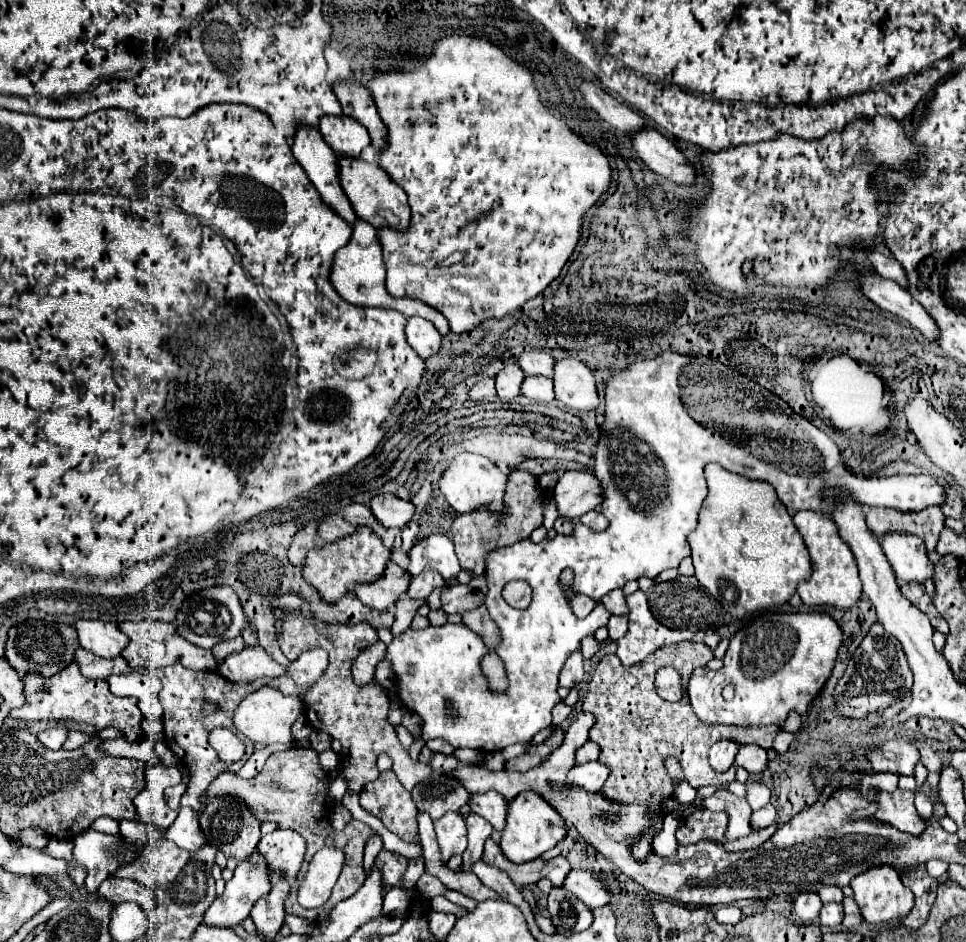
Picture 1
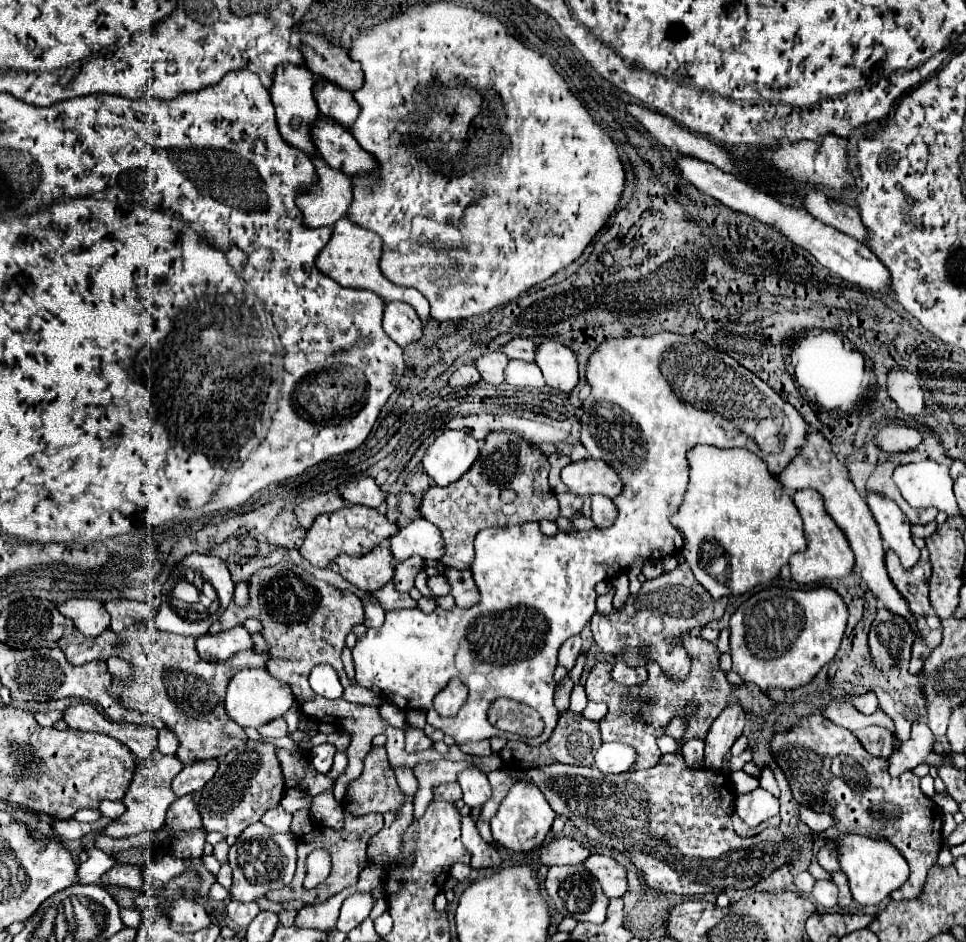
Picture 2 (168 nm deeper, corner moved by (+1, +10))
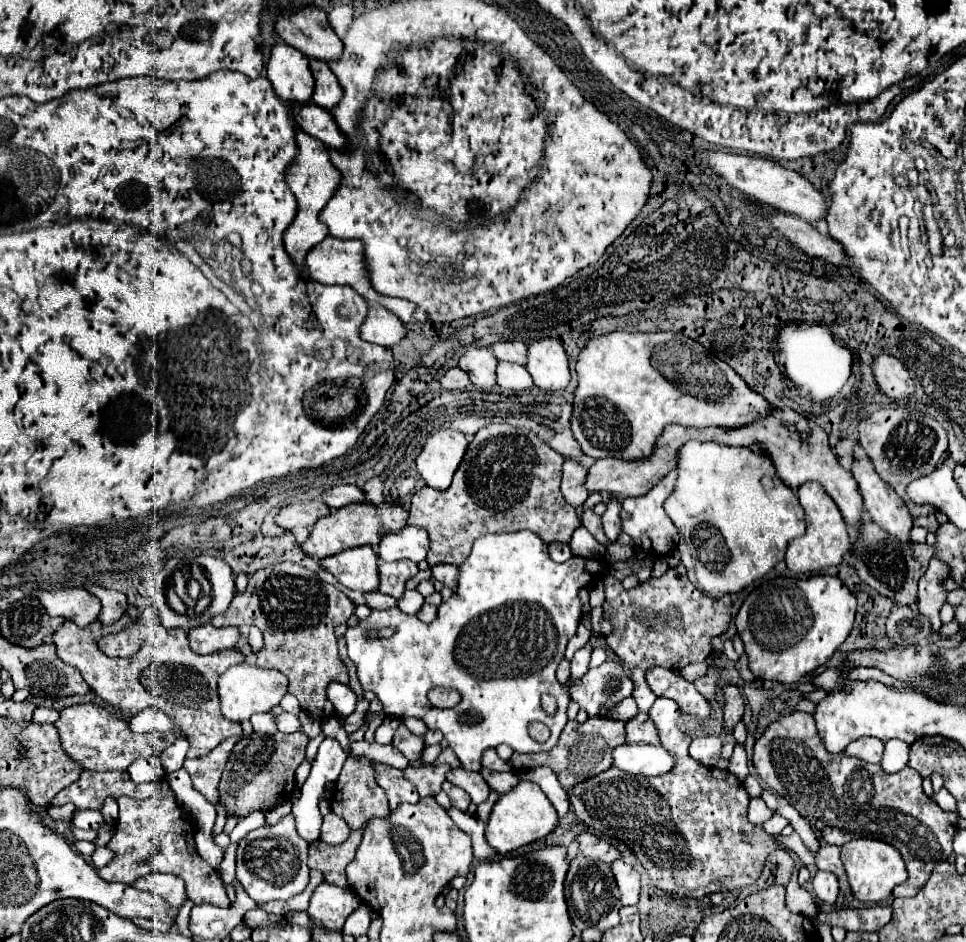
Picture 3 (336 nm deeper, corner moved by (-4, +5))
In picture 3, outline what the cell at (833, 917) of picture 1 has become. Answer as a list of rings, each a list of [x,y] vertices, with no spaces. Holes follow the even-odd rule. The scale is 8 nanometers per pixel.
[[[818,870],[812,880],[812,886],[814,886],[814,894],[816,894],[818,902],[822,902],[826,906],[832,906],[836,902],[840,888],[838,888],[838,880],[832,872]]]

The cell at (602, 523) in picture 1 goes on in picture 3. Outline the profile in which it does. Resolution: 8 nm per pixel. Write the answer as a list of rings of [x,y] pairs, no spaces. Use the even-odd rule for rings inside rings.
[[[612,496],[608,500],[606,512],[602,514],[602,526],[604,526],[604,534],[610,540],[616,540],[620,534],[620,510],[622,510],[622,500],[618,496]]]

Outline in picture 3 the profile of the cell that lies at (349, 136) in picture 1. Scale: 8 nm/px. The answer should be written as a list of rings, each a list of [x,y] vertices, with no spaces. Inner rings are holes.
[[[310,60],[310,70],[316,80],[312,102],[322,106],[324,110],[334,110],[340,104],[340,98],[344,96],[342,86],[336,82],[336,76],[332,74],[332,70],[326,62]]]

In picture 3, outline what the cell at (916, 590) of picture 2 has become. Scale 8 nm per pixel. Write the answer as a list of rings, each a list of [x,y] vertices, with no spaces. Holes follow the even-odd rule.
[[[866,522],[860,530],[858,540],[854,542],[850,560],[854,562],[858,576],[876,592],[892,598],[898,604],[914,606],[918,602],[918,580],[928,570],[932,554],[934,548],[928,544],[912,544],[912,550],[904,548],[896,538],[892,538],[880,526],[876,526],[874,522]]]

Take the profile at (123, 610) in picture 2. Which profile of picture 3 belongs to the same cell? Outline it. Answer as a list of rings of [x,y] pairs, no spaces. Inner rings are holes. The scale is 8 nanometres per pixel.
[[[88,586],[88,590],[100,600],[102,604],[102,612],[100,612],[100,622],[104,622],[106,626],[112,626],[122,614],[126,614],[128,608],[128,600],[122,592],[116,590],[106,590],[102,586]]]

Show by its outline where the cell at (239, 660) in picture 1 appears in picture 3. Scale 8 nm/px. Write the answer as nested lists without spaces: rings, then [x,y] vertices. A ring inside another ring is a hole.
[[[212,624],[192,628],[188,632],[190,648],[198,654],[212,654],[216,650],[226,650],[226,648],[236,648],[240,640],[240,630],[236,626],[230,628],[214,628]]]

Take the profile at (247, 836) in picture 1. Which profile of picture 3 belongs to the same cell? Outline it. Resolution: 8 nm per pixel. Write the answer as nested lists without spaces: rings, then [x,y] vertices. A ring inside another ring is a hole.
[[[254,732],[244,736],[232,750],[228,764],[222,772],[220,780],[220,804],[226,808],[226,816],[236,816],[238,820],[246,818],[250,812],[268,812],[278,804],[290,800],[296,780],[294,772],[304,760],[304,732],[282,734],[276,732],[272,736]]]

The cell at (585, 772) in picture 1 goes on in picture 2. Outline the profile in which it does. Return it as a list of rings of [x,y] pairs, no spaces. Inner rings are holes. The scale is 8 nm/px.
[[[603,743],[595,755],[595,767],[601,773],[623,773],[635,765],[635,749],[625,743]]]

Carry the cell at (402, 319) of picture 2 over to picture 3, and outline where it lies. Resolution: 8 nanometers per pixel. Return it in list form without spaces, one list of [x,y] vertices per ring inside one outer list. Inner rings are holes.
[[[372,304],[370,312],[362,324],[362,334],[366,342],[374,342],[386,348],[392,348],[406,336],[406,326],[392,314],[390,310],[384,310],[380,304]]]

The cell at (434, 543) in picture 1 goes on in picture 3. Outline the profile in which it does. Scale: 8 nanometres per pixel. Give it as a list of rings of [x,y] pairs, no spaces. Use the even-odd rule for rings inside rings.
[[[406,526],[400,532],[390,532],[382,538],[378,554],[384,562],[422,562],[428,556],[428,532],[416,526]]]

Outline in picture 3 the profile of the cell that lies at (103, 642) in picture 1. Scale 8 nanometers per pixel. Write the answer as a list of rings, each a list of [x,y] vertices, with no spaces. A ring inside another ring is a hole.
[[[70,588],[70,590],[38,590],[38,600],[46,608],[50,616],[62,616],[76,626],[90,626],[100,616],[100,602],[84,588]]]

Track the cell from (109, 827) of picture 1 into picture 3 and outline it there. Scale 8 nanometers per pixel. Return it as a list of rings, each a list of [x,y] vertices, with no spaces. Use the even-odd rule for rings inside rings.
[[[78,810],[74,814],[72,824],[82,830],[98,830],[104,824],[104,818],[102,818],[100,810]]]

